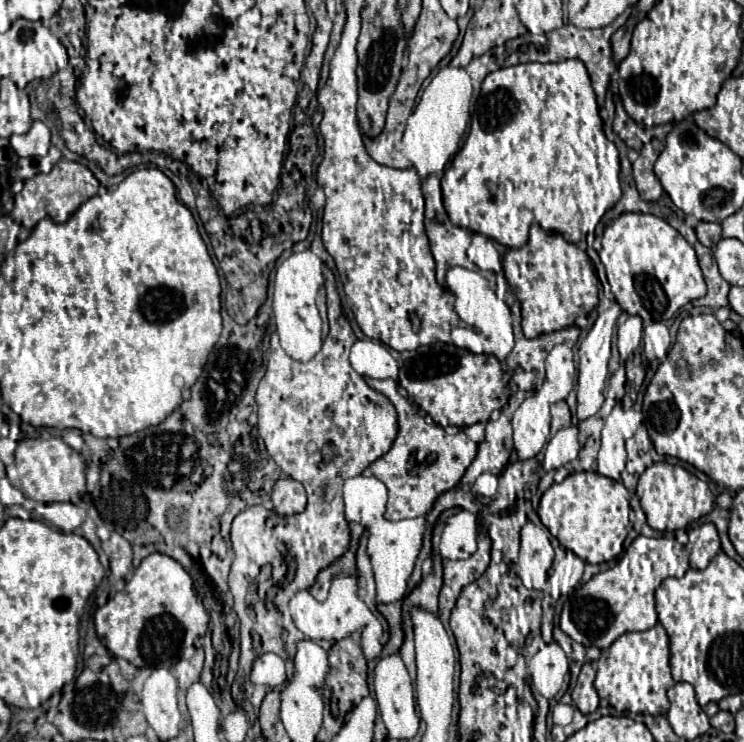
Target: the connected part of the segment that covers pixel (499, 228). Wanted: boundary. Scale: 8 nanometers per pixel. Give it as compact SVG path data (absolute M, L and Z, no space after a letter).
M564 60L556 64L540 64L540 62L526 62L526 64L516 64L510 68L500 68L492 74L482 84L480 98L476 102L476 110L472 114L472 124L468 138L460 152L454 156L450 168L442 176L442 200L444 208L448 210L448 218L454 226L462 226L470 232L480 232L496 242L500 242L506 248L520 248L528 242L528 230L534 222L538 222L544 230L548 232L558 232L562 234L568 242L578 244L580 240L586 238L590 230L596 228L600 218L608 208L612 208L622 196L620 190L620 160L618 160L618 150L616 146L604 136L602 130L602 120L598 114L598 104L596 104L596 94L592 90L588 72L580 60Z

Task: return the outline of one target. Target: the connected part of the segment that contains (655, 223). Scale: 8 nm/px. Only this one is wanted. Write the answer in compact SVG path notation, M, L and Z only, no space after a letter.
M626 212L620 218L616 218L604 230L602 250L598 254L604 264L611 292L614 294L616 302L628 314L640 316L644 320L644 324L650 324L656 320L668 320L674 316L674 312L678 312L678 308L682 308L684 304L706 294L706 282L702 278L694 248L678 234L678 230L674 230L666 220L662 220L654 214Z

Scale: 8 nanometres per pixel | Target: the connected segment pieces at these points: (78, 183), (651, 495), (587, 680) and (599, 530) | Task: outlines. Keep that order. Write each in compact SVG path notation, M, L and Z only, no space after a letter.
M60 160L48 174L36 174L34 178L24 182L22 192L16 194L14 210L10 212L10 216L18 224L26 226L28 230L32 230L46 216L54 218L56 222L66 222L82 202L86 202L98 192L98 188L100 188L100 182L84 164L72 162L72 160Z
M656 462L648 466L648 470L644 470L644 474L638 480L636 496L640 498L642 510L646 512L648 526L660 532L686 528L714 508L714 496L707 482L696 478L682 466L668 464L668 462Z
M586 662L580 670L580 676L578 676L578 682L576 682L576 688L572 690L572 700L574 700L574 706L582 712L582 714L590 714L598 708L598 694L596 694L596 688L594 688L594 678L596 678L596 670L594 670L594 664Z
M574 472L560 484L552 484L540 500L538 516L558 542L588 564L600 564L616 558L624 550L630 527L630 492L622 482L596 472Z

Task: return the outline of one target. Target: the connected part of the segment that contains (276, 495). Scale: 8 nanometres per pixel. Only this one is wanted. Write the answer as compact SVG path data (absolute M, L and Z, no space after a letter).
M278 478L272 488L272 504L276 514L298 514L306 508L304 486L292 478Z

